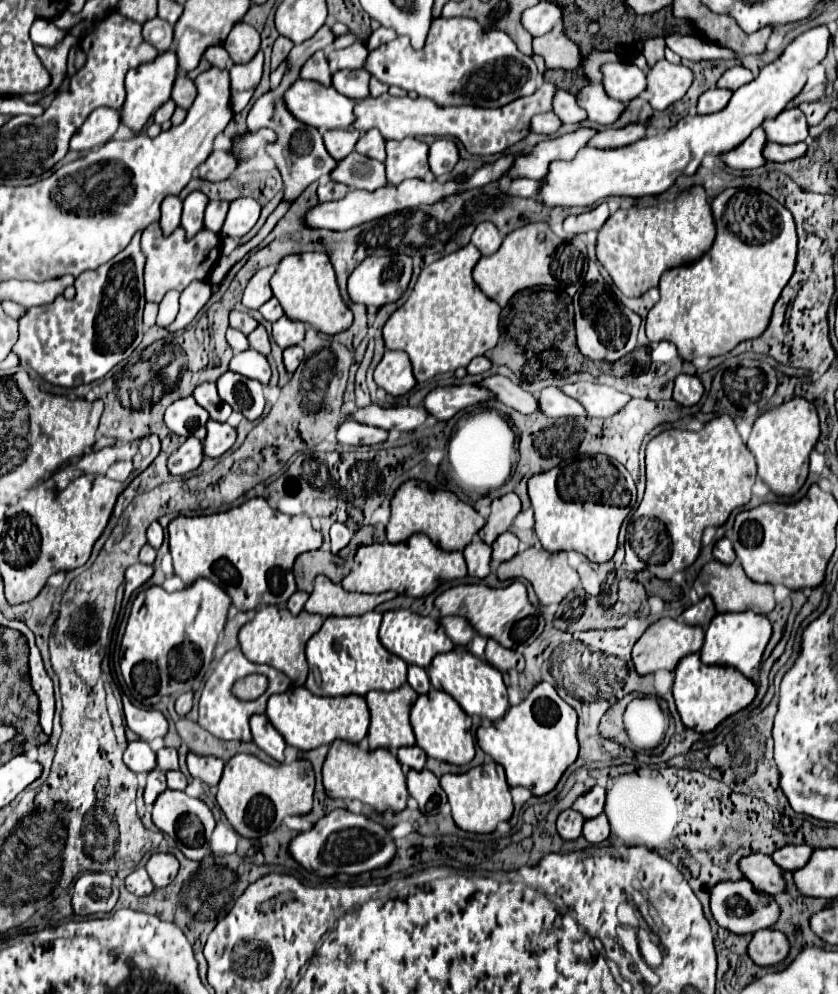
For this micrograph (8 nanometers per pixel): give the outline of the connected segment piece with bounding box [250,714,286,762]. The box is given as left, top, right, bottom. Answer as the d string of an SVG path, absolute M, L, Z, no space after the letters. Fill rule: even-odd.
M256 714L250 718L250 728L252 728L252 736L254 736L254 742L260 750L264 750L270 758L282 762L284 760L284 748L286 748L286 742L282 740L280 732L268 722L268 718L264 714Z

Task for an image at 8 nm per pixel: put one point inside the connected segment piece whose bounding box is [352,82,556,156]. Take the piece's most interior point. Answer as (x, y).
(483, 131)

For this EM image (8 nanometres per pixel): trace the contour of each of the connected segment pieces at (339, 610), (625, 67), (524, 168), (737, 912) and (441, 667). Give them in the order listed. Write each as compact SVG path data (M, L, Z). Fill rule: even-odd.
M318 576L314 582L314 590L304 606L310 614L326 616L362 616L370 610L374 610L378 604L392 600L394 592L382 592L382 594L358 594L358 592L346 592L340 584L334 584L326 576Z
M604 64L604 88L612 98L628 104L646 88L646 74L636 64Z
M578 128L572 134L552 138L538 142L532 146L526 154L520 154L514 158L514 168L506 172L510 180L514 178L542 178L546 176L546 168L552 160L570 160L576 156L576 152L588 144L588 140L594 136L594 130L590 128Z
M738 880L718 882L710 888L710 912L720 928L726 928L734 934L754 934L762 928L770 928L778 920L780 908L772 896L754 890L754 886L746 880Z
M468 650L462 652L446 652L434 656L432 664L428 666L428 676L434 688L448 692L470 716L480 716L488 720L498 720L506 714L508 710L508 694L506 694L506 684L502 680L502 674L490 666L484 660L478 660L472 656Z

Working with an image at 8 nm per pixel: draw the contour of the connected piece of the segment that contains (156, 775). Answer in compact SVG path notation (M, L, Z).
M154 770L150 774L146 774L146 786L144 786L144 802L150 808L154 804L154 798L166 790L166 778L160 770Z

